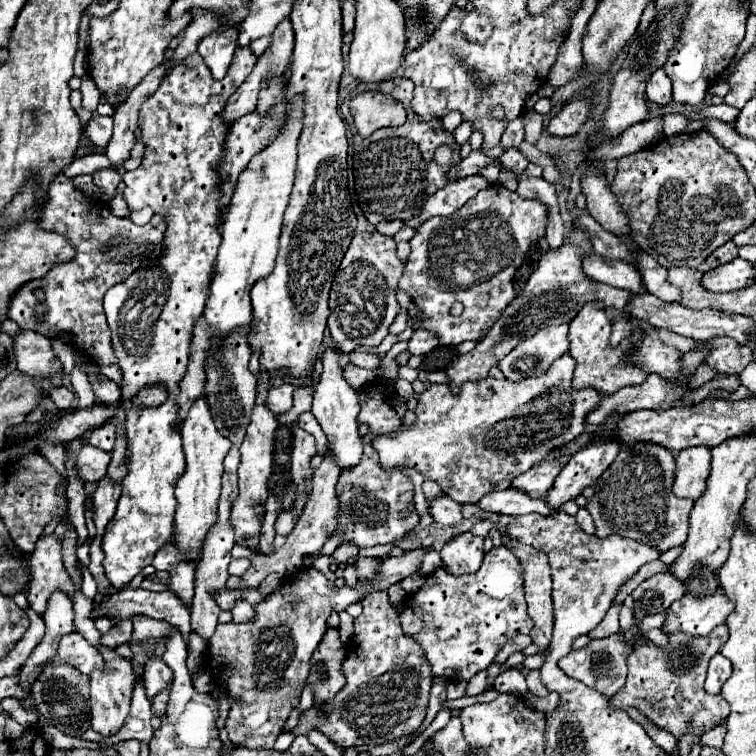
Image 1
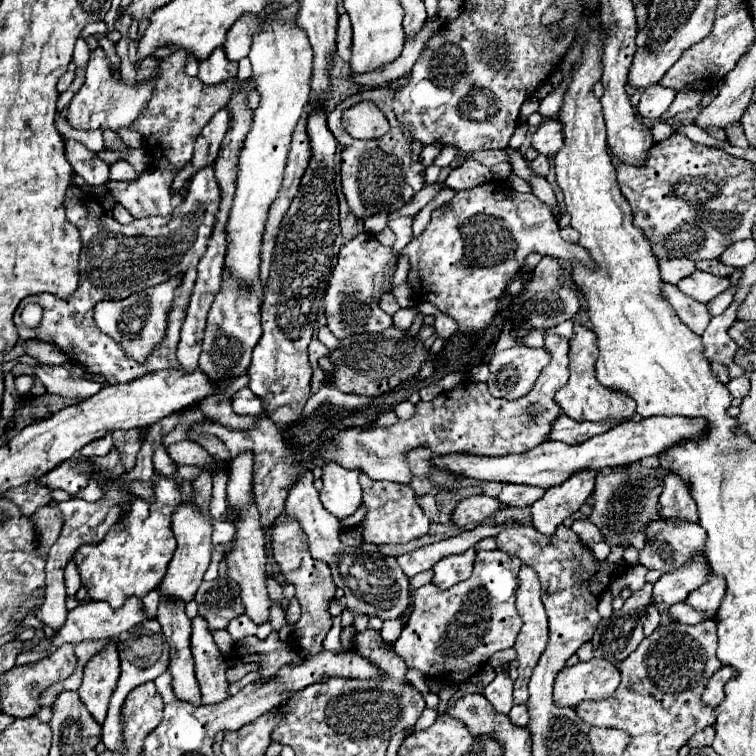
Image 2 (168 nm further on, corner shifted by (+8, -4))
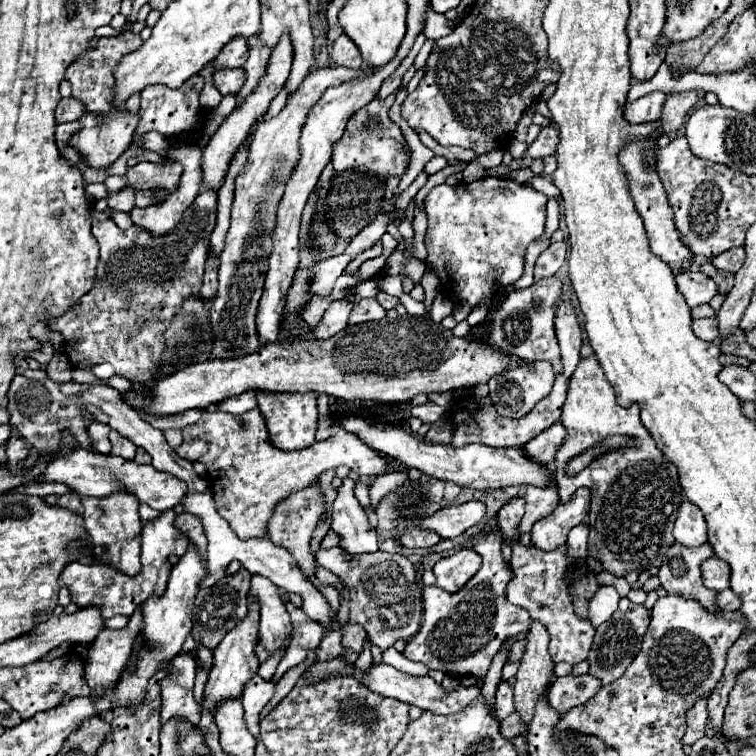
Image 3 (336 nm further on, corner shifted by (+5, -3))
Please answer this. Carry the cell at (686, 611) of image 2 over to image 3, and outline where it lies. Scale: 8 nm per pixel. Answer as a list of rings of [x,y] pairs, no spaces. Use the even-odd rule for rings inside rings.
[[[727,589],[717,597],[717,605],[723,611],[737,611],[739,609],[739,597],[731,589]]]

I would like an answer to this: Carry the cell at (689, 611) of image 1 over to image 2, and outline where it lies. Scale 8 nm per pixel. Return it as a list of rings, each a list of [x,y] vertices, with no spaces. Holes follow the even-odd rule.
[[[710,574],[708,582],[702,584],[700,588],[692,590],[692,592],[686,596],[684,604],[688,604],[690,608],[702,612],[702,614],[704,614],[702,620],[714,618],[716,610],[720,608],[722,600],[724,600],[724,592],[726,592],[726,582],[724,582],[724,578]]]

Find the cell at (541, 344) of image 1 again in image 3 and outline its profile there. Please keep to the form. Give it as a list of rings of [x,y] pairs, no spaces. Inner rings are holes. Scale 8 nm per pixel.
[[[533,361],[525,367],[509,369],[499,379],[491,379],[491,403],[497,415],[521,419],[527,415],[543,397],[551,393],[555,373],[551,363]]]

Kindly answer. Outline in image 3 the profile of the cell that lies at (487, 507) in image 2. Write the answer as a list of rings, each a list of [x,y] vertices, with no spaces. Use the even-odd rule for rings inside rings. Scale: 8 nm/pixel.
[[[467,501],[463,505],[449,505],[439,509],[435,515],[425,517],[421,527],[435,531],[441,539],[453,539],[465,529],[477,525],[485,515],[485,505],[479,501]]]

